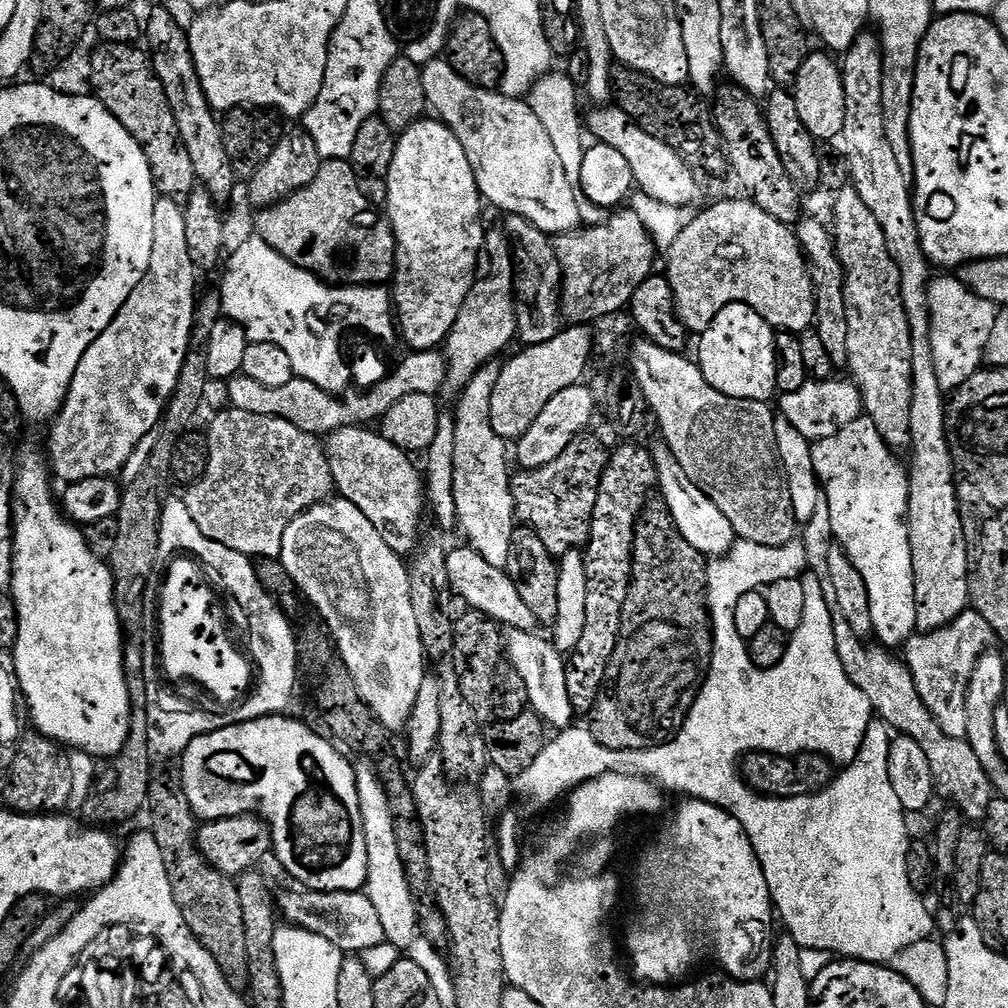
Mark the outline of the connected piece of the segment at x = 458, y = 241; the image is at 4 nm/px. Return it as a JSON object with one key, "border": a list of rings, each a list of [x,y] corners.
{"border":[[[418,119],[399,133],[388,175],[386,218],[392,223],[392,233],[396,236],[396,270],[390,288],[391,299],[399,335],[404,335],[412,352],[436,350],[447,341],[458,318],[458,310],[462,310],[462,302],[466,302],[466,294],[470,294],[472,283],[476,281],[476,267],[480,264],[486,235],[486,227],[480,221],[482,197],[470,158],[466,158],[462,142],[458,142],[442,121],[428,119]]]}

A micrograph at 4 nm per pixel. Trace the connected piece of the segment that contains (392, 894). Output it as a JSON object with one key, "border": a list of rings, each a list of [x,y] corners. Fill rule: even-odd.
{"border":[[[370,759],[356,760],[356,785],[358,786],[358,810],[366,838],[368,859],[368,883],[366,895],[374,902],[374,910],[382,922],[384,939],[399,950],[407,950],[418,937],[420,919],[416,917],[416,900],[406,882],[406,870],[398,854],[398,838],[394,838],[394,818],[390,814],[390,802],[384,793],[376,765]]]}

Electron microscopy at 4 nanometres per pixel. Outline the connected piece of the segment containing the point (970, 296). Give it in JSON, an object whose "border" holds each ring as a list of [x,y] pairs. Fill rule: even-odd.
{"border":[[[940,274],[928,286],[928,301],[932,315],[932,354],[937,358],[948,356],[946,384],[949,389],[961,388],[966,381],[982,368],[982,353],[990,339],[997,316],[997,305],[978,298],[955,275]]]}

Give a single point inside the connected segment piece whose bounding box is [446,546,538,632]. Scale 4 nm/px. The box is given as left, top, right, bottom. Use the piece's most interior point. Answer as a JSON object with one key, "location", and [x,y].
{"location":[487,589]}

